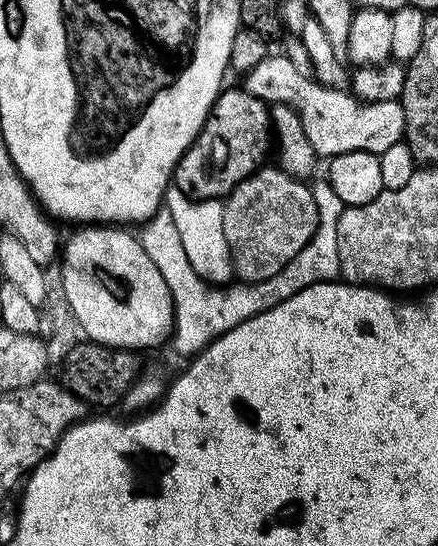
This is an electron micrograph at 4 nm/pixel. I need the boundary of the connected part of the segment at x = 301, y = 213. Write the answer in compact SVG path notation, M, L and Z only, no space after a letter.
M261 167L238 183L223 202L222 231L232 256L232 271L244 283L278 275L310 243L318 227L318 207L311 188L279 167L268 168Z

